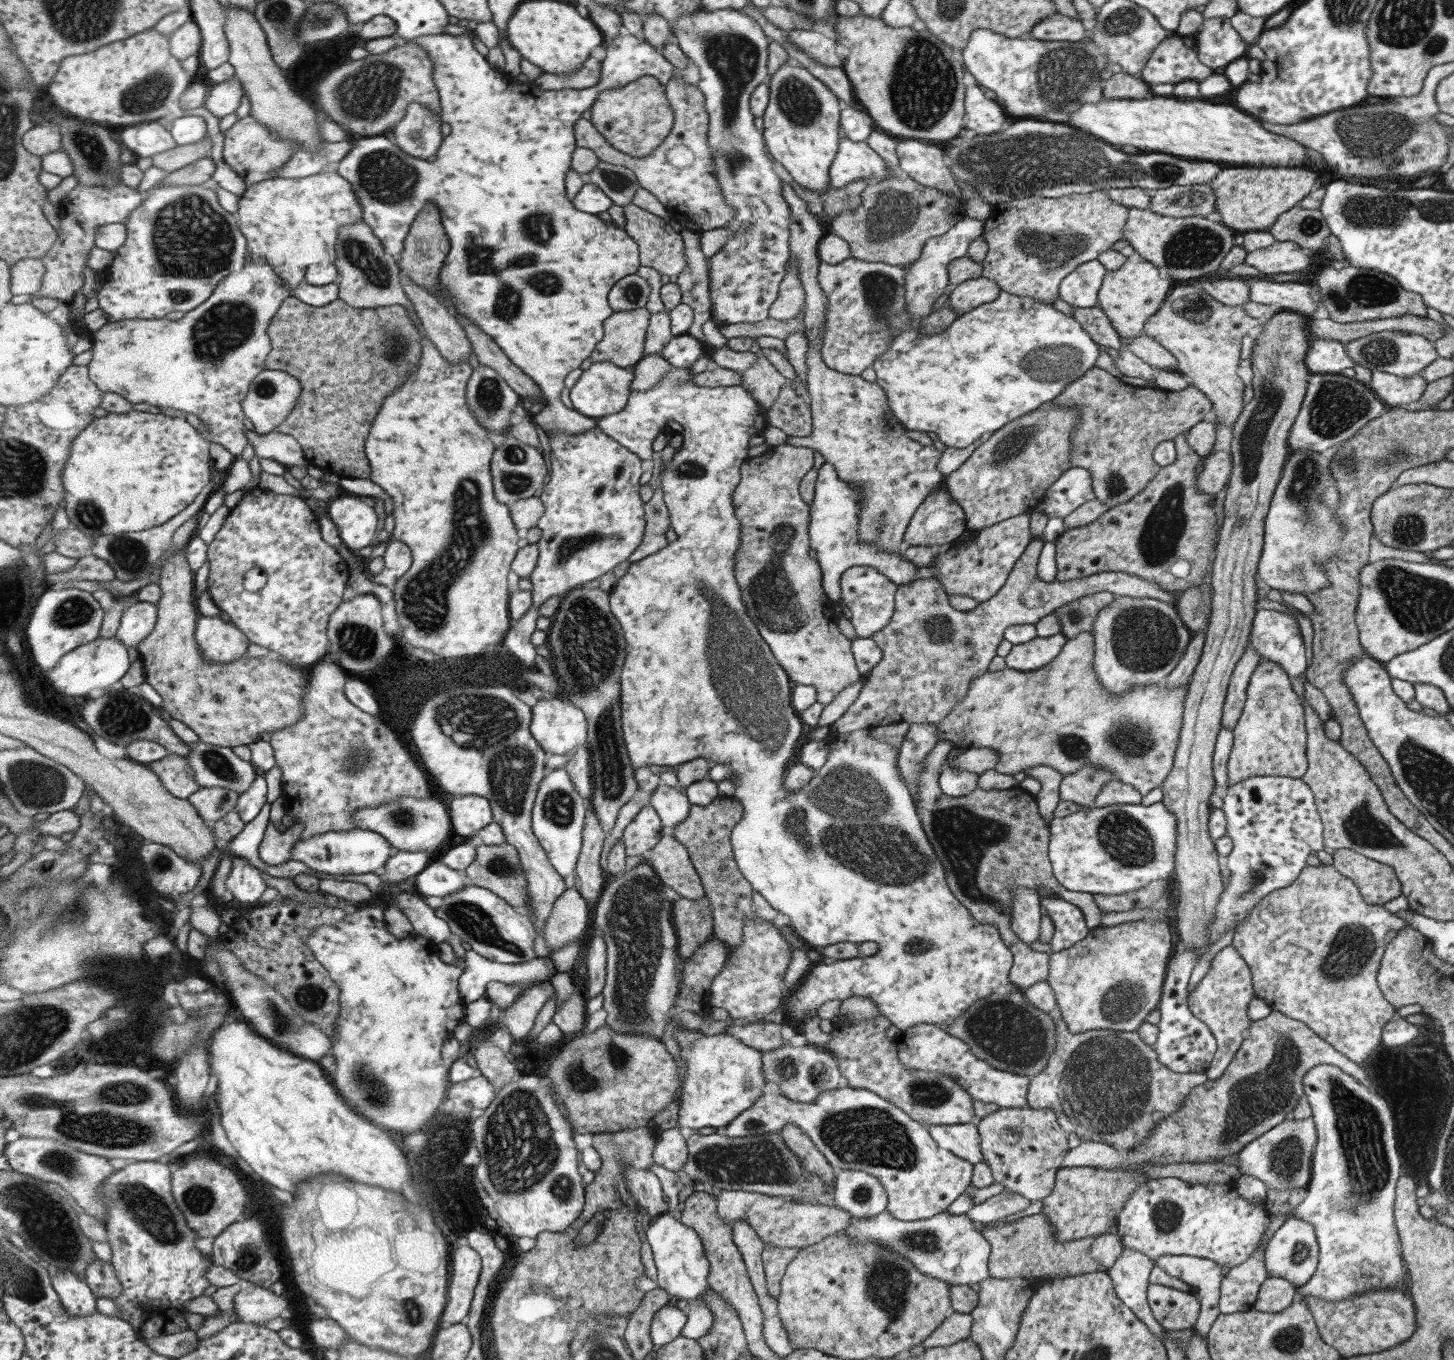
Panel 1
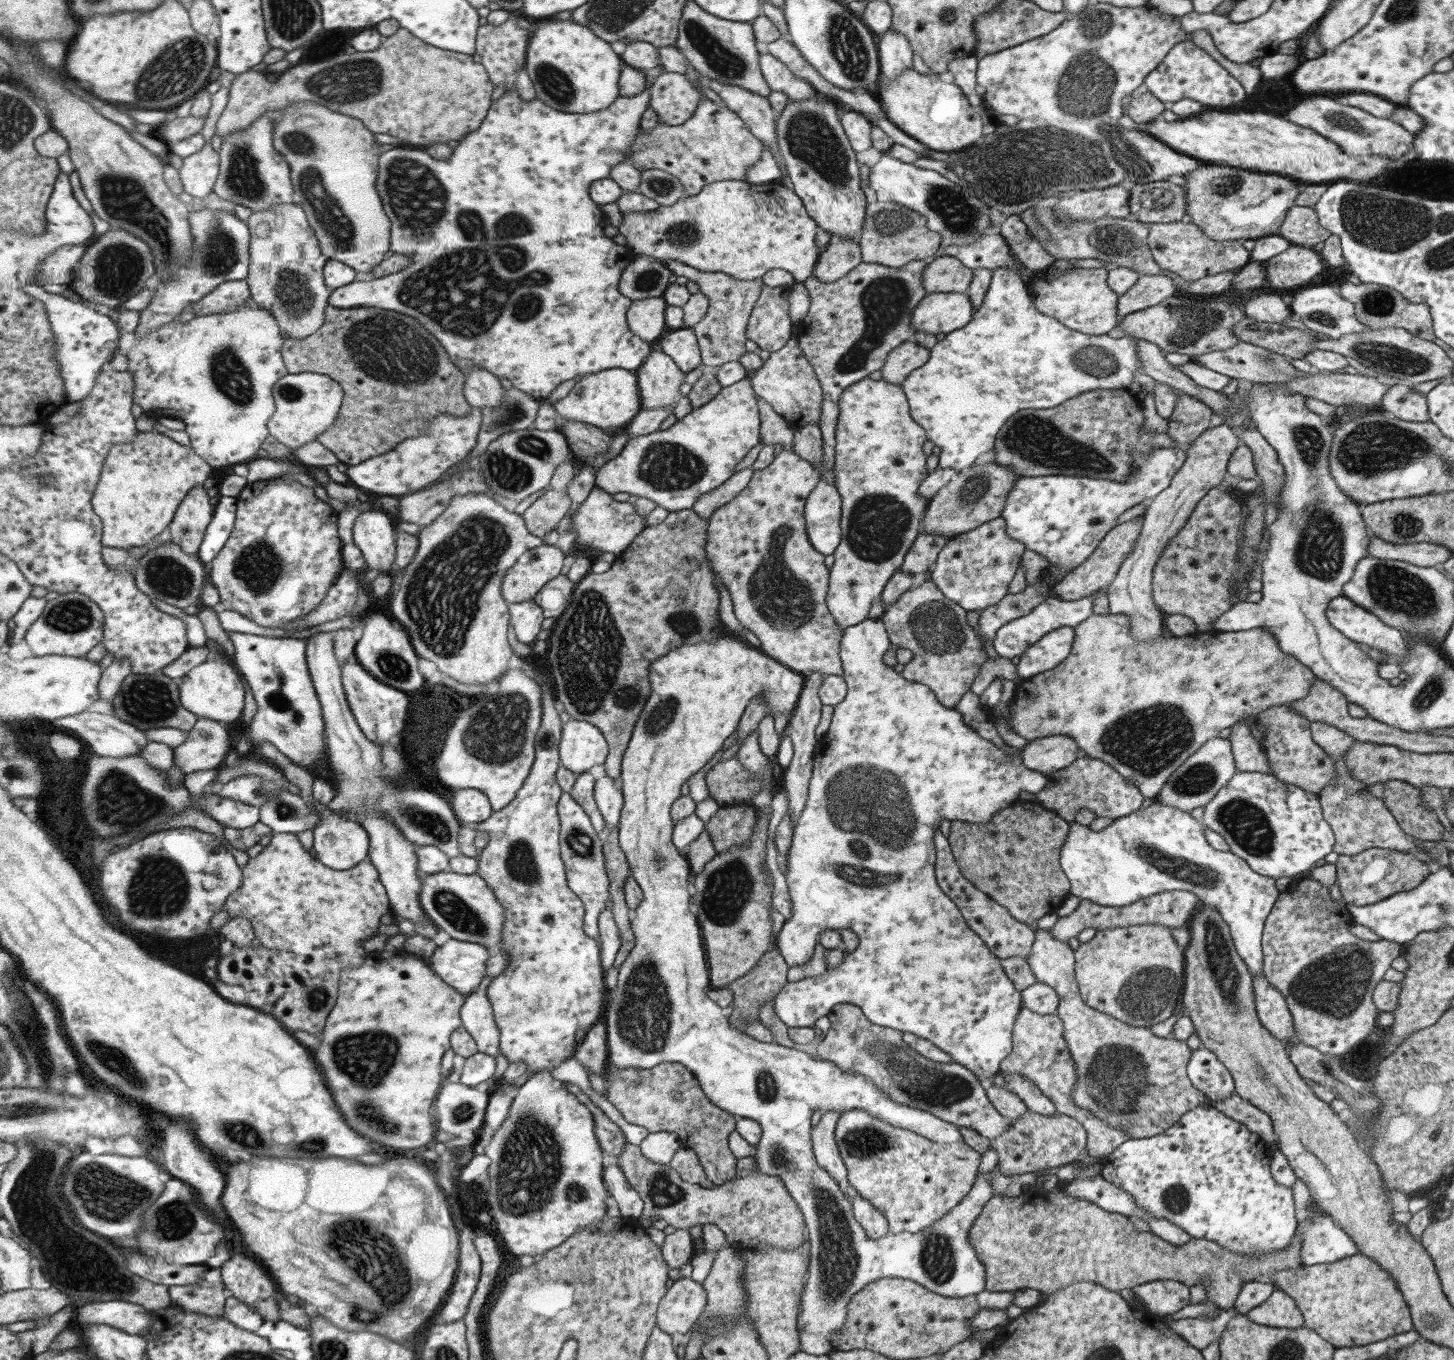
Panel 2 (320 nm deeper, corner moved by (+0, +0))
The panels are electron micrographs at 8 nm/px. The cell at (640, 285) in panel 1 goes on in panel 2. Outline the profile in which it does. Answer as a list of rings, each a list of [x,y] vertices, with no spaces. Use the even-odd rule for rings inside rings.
[[[637,255],[622,272],[620,292],[623,296],[631,298],[632,302],[664,296],[672,284],[669,278],[673,274],[666,262]]]

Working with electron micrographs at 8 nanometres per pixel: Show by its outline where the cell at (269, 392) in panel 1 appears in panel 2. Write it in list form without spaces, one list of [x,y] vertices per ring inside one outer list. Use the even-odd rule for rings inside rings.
[[[313,372],[289,373],[275,384],[274,397],[276,400],[276,411],[270,418],[270,435],[279,440],[279,442],[286,444],[289,448],[295,449],[318,441],[320,435],[325,435],[334,427],[340,412],[342,412],[344,388],[338,380],[329,375]]]

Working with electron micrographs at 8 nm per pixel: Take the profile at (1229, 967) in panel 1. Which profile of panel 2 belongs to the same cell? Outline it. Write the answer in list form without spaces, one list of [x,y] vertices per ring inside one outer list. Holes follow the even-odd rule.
[[[1236,1093],[1225,1100],[1213,1102],[1211,1106],[1229,1118],[1244,1124],[1247,1130],[1254,1132],[1265,1143],[1276,1140],[1276,1134],[1272,1129],[1272,1121],[1261,1109],[1255,1108],[1247,1100]]]

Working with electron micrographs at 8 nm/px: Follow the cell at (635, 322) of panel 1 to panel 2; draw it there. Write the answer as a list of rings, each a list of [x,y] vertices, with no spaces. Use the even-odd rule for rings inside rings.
[[[664,296],[633,301],[630,311],[627,312],[631,332],[656,345],[668,333],[667,308]]]

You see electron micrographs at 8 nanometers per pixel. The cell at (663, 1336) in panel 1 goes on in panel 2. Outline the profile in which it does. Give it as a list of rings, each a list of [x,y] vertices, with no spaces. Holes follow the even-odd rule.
[[[692,1278],[677,1280],[660,1304],[658,1327],[669,1334],[687,1334],[699,1322],[708,1300],[703,1284]]]

